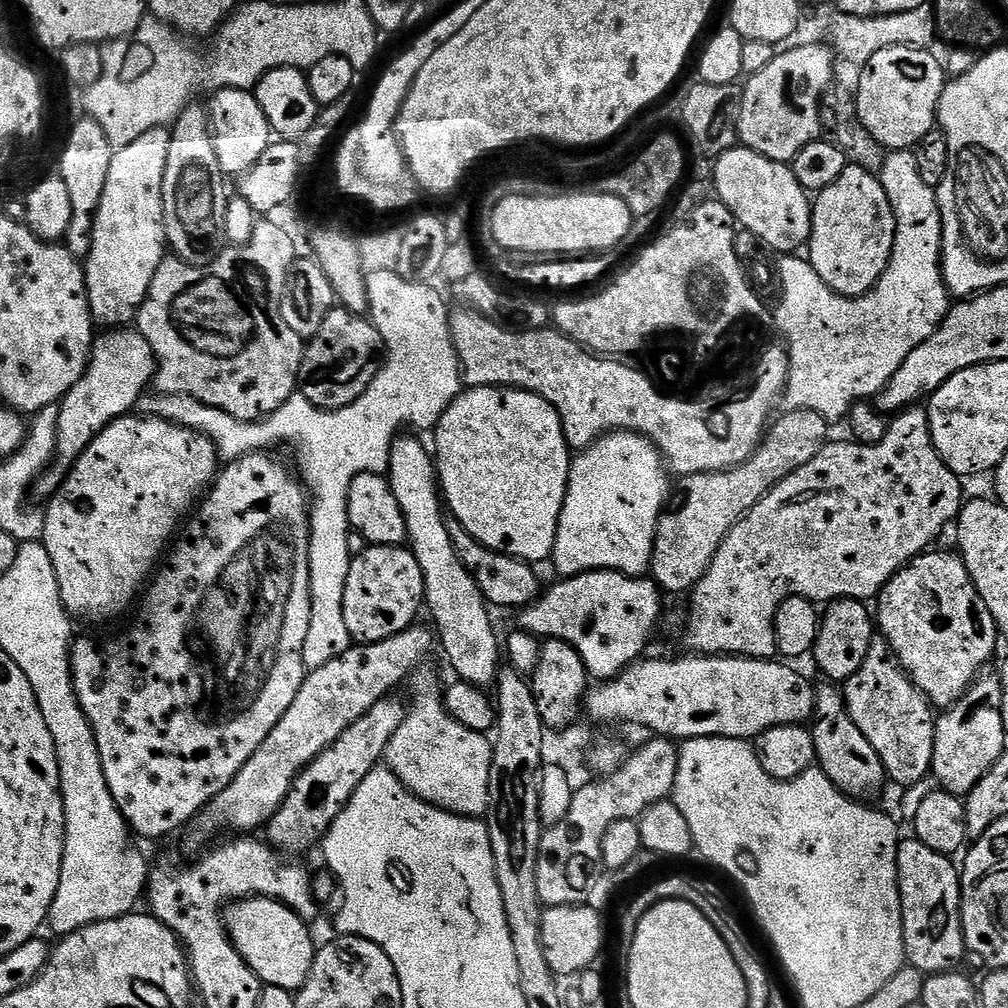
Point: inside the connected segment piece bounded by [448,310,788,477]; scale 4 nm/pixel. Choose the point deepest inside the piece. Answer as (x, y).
(594, 395)

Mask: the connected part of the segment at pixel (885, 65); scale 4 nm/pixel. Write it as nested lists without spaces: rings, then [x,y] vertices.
[[[906,46],[878,50],[859,74],[857,119],[885,150],[915,149],[919,140],[937,127],[936,111],[946,77],[931,51]]]

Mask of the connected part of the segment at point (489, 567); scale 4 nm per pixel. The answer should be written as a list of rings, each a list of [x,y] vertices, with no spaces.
[[[455,518],[446,519],[446,530],[450,530],[450,538],[454,542],[454,550],[462,562],[462,566],[466,566],[470,578],[474,578],[478,590],[482,590],[485,600],[493,609],[519,610],[525,608],[527,604],[533,604],[540,597],[542,585],[540,585],[539,578],[536,577],[537,569],[527,560],[519,560],[482,546]]]

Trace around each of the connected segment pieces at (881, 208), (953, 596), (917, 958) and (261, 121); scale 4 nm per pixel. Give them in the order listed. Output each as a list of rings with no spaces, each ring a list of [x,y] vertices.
[[[849,163],[846,170],[842,170],[842,174],[838,174],[838,178],[834,178],[834,182],[830,186],[826,186],[822,191],[815,193],[812,200],[812,233],[806,245],[806,258],[814,266],[814,270],[818,274],[818,278],[822,278],[822,282],[826,282],[826,286],[830,286],[830,290],[834,290],[843,296],[858,297],[864,296],[875,286],[882,278],[882,274],[887,270],[888,263],[892,257],[894,250],[894,242],[896,241],[896,212],[890,206],[890,198],[886,198],[886,190],[880,185],[879,179],[873,173],[862,170],[856,164]]]
[[[929,550],[914,557],[894,574],[894,578],[890,578],[890,582],[886,582],[875,601],[876,608],[874,604],[874,624],[879,635],[892,647],[896,661],[902,665],[908,677],[923,690],[933,706],[943,710],[961,700],[964,691],[981,675],[980,667],[996,652],[998,633],[990,610],[967,572],[963,556],[955,551],[936,551]]]
[[[915,838],[901,839],[898,846],[898,886],[900,887],[900,897],[902,898],[902,926],[904,927],[904,954],[907,963],[913,968],[917,968],[925,974],[935,974],[937,972],[951,972],[957,967],[956,964],[963,956],[966,956],[964,946],[964,931],[962,930],[962,922],[960,921],[960,874],[957,865],[952,865],[953,861],[947,856],[938,854],[938,850],[930,850],[930,846],[926,846]]]
[[[222,88],[213,91],[212,101],[206,104],[208,123],[212,130],[214,154],[218,154],[220,169],[225,177],[239,178],[248,172],[274,140],[270,122],[262,114],[255,95],[242,88]]]

